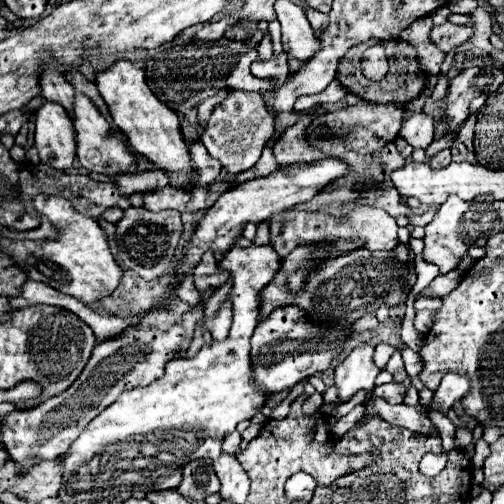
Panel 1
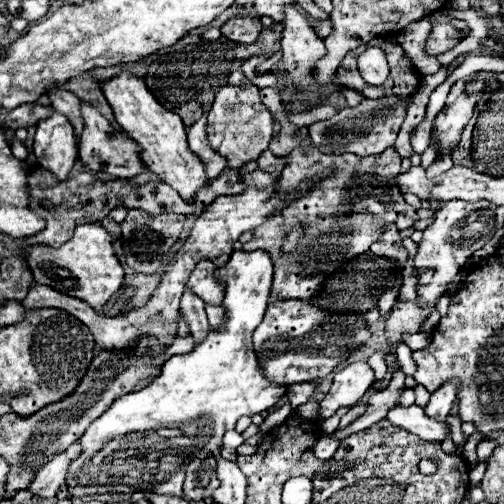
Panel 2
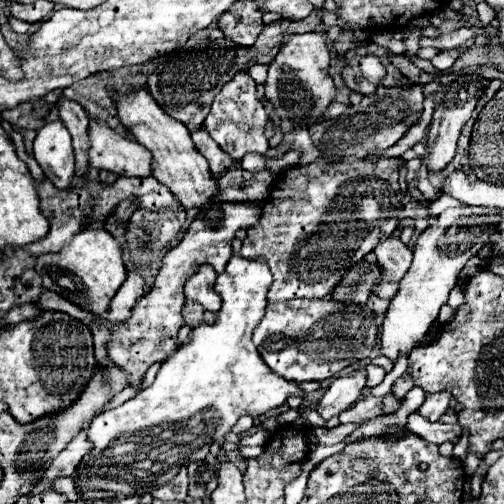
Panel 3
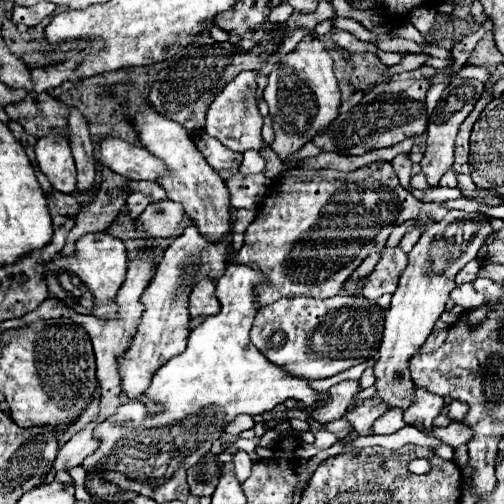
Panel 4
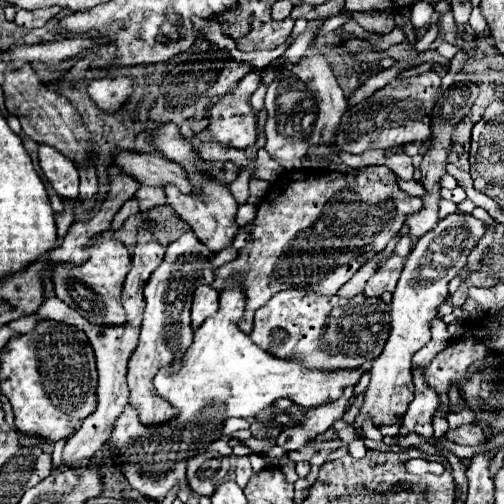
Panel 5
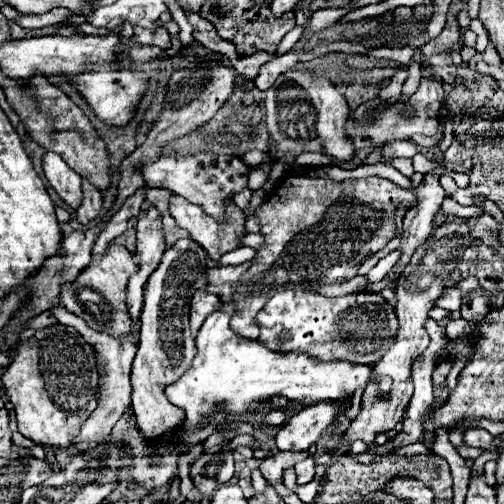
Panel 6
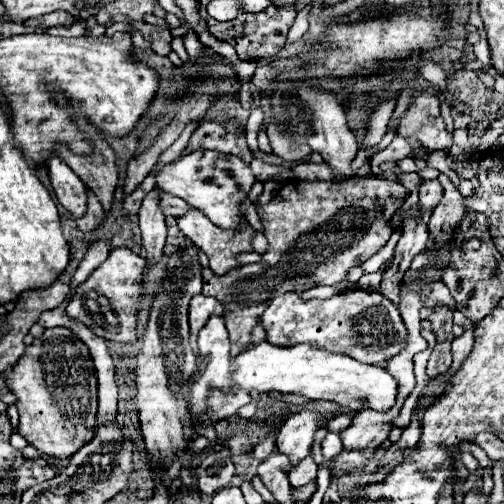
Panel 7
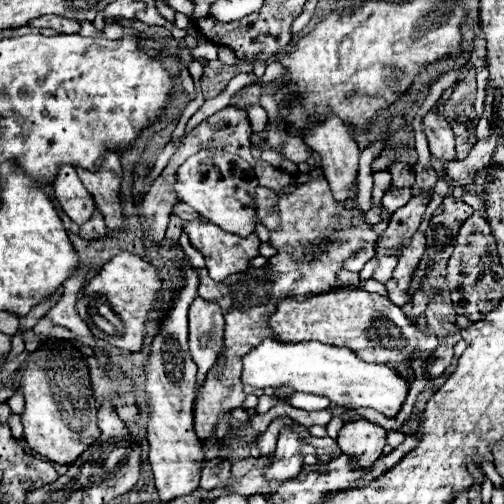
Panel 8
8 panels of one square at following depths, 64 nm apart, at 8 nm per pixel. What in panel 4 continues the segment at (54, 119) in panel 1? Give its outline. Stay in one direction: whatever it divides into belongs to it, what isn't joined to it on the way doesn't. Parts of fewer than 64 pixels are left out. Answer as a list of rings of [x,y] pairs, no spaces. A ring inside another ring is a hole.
[[[50,130],[46,136],[38,138],[36,146],[36,162],[40,170],[50,180],[52,188],[58,192],[74,192],[76,190],[76,168],[70,150],[70,142],[58,130]]]

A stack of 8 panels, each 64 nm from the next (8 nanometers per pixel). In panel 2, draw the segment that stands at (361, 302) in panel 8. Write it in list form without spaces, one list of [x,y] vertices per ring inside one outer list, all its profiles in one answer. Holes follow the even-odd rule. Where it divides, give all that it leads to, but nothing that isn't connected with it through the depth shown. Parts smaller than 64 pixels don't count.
[[[272,300],[264,320],[254,330],[254,352],[268,380],[280,386],[292,386],[296,382],[324,378],[346,360],[354,348],[366,344],[368,338],[370,330],[362,314],[328,316],[328,312],[312,308],[306,300]]]

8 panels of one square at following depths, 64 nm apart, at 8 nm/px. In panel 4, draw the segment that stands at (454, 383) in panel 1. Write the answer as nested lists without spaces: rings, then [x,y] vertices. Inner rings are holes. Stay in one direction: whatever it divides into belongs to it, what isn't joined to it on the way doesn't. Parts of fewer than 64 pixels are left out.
[[[416,390],[416,402],[404,412],[406,424],[414,424],[420,420],[426,428],[432,426],[434,418],[442,412],[444,408],[444,398],[438,394],[430,394],[424,390]]]

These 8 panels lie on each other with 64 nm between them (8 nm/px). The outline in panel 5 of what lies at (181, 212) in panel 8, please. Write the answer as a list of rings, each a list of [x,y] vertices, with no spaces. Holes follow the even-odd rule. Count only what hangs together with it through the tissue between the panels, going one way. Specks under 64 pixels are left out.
[[[142,186],[136,196],[134,196],[140,204],[140,212],[138,214],[144,214],[148,208],[152,206],[158,206],[158,204],[166,204],[166,196],[164,196],[164,190],[162,188],[146,188]]]

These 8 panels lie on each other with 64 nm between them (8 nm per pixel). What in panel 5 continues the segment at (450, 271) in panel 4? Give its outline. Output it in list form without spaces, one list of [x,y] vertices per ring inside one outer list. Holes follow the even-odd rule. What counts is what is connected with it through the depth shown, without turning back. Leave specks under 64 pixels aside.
[[[450,214],[446,216],[434,230],[426,232],[406,258],[404,270],[400,274],[398,286],[394,290],[394,298],[390,304],[390,336],[386,340],[386,346],[382,354],[372,362],[370,368],[370,386],[366,390],[364,406],[354,422],[356,432],[364,420],[364,416],[372,416],[376,426],[390,424],[394,416],[402,416],[408,408],[408,404],[414,398],[414,386],[412,382],[412,356],[418,352],[428,340],[430,340],[430,324],[438,314],[438,306],[448,296],[448,284],[450,280],[462,272],[466,266],[466,260],[484,236],[486,224],[472,224],[472,230],[464,226],[462,214]]]

